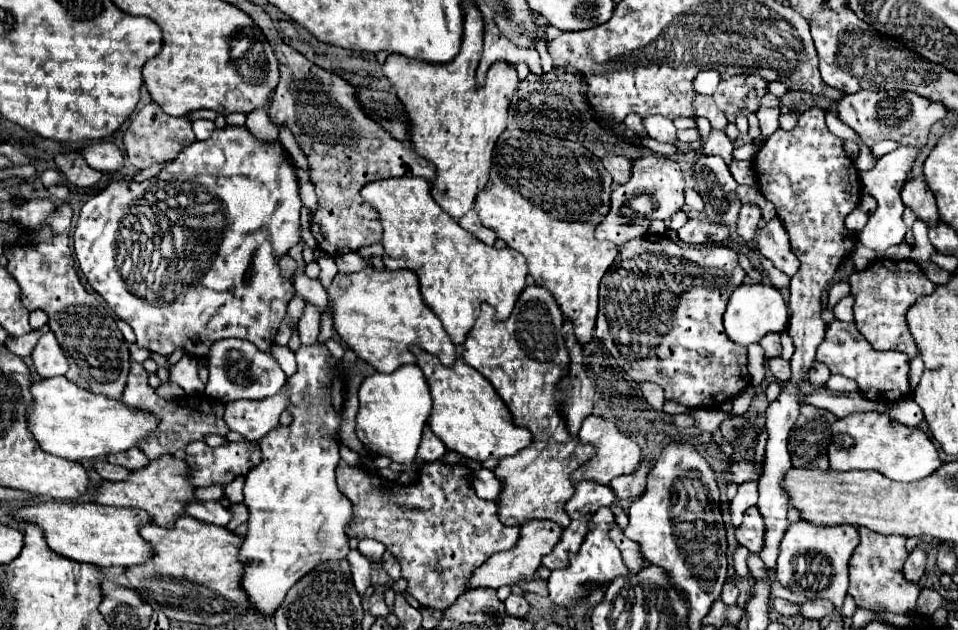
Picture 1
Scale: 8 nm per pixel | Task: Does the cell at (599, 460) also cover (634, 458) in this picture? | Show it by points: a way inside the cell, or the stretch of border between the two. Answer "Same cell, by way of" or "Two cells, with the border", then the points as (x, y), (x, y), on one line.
Same cell, by way of (616, 460)

